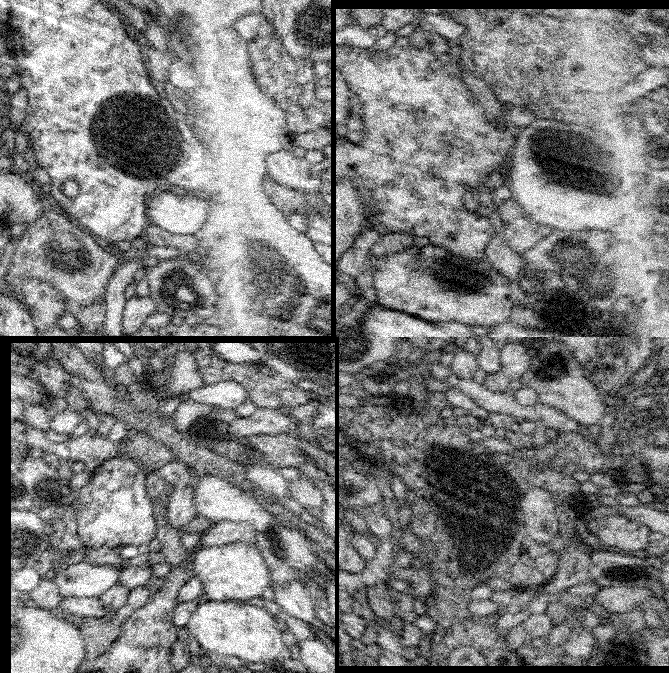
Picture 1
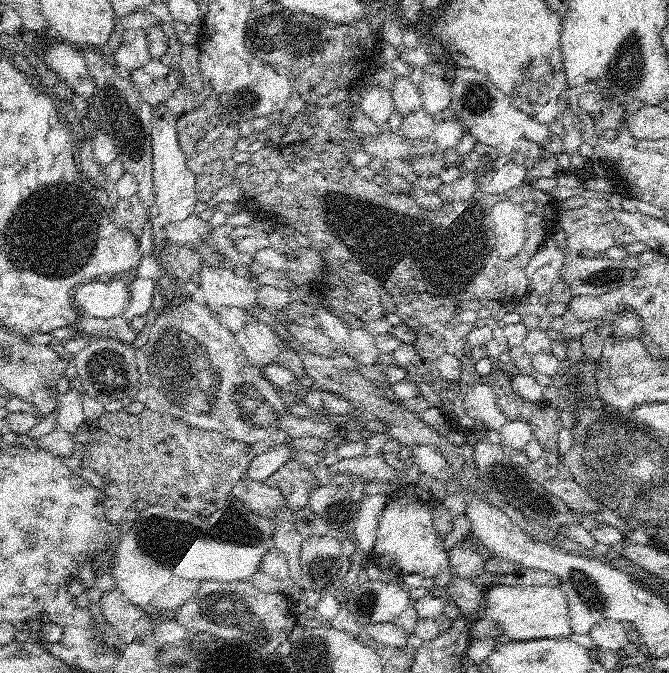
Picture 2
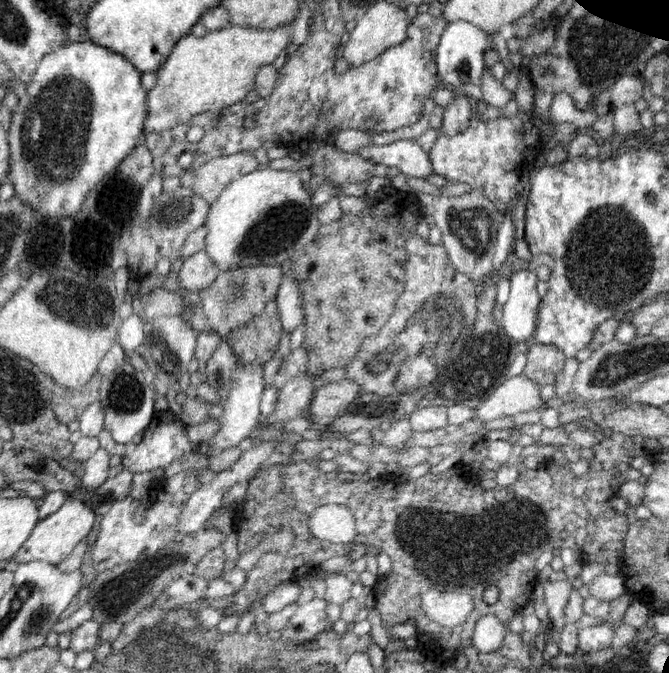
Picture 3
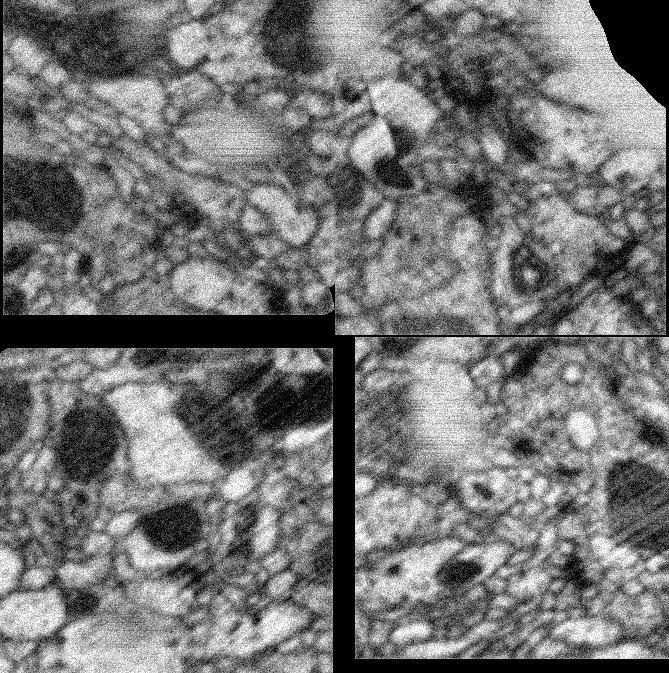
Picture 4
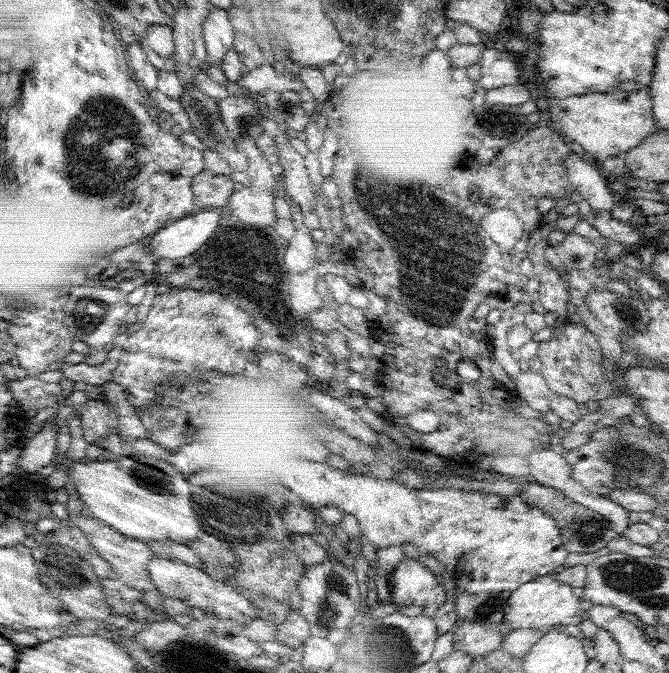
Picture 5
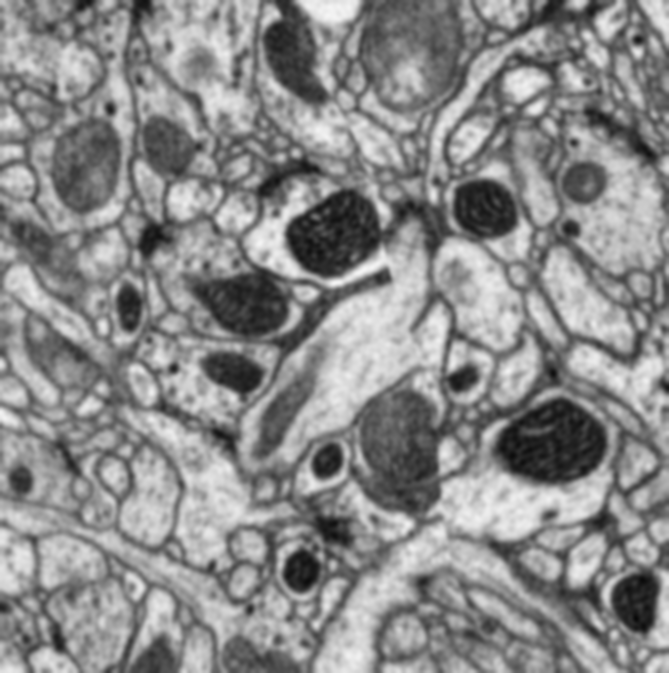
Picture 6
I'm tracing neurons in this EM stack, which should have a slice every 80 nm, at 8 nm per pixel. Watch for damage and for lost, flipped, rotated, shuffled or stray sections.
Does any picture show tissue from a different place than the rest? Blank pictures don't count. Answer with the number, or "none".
6

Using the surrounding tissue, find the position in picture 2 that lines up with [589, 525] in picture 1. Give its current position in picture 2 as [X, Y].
[559, 233]

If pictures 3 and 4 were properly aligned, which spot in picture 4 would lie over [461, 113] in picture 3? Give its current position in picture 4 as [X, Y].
[590, 200]

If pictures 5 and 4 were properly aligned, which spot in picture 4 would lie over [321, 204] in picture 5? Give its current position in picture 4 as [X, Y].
[86, 139]

